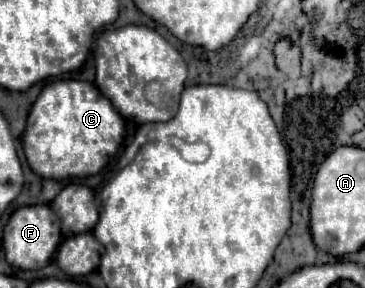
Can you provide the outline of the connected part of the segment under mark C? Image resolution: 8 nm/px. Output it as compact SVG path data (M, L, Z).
M60 79L42 89L30 109L24 131L24 153L34 173L46 179L90 177L104 169L118 153L124 119L94 83Z

